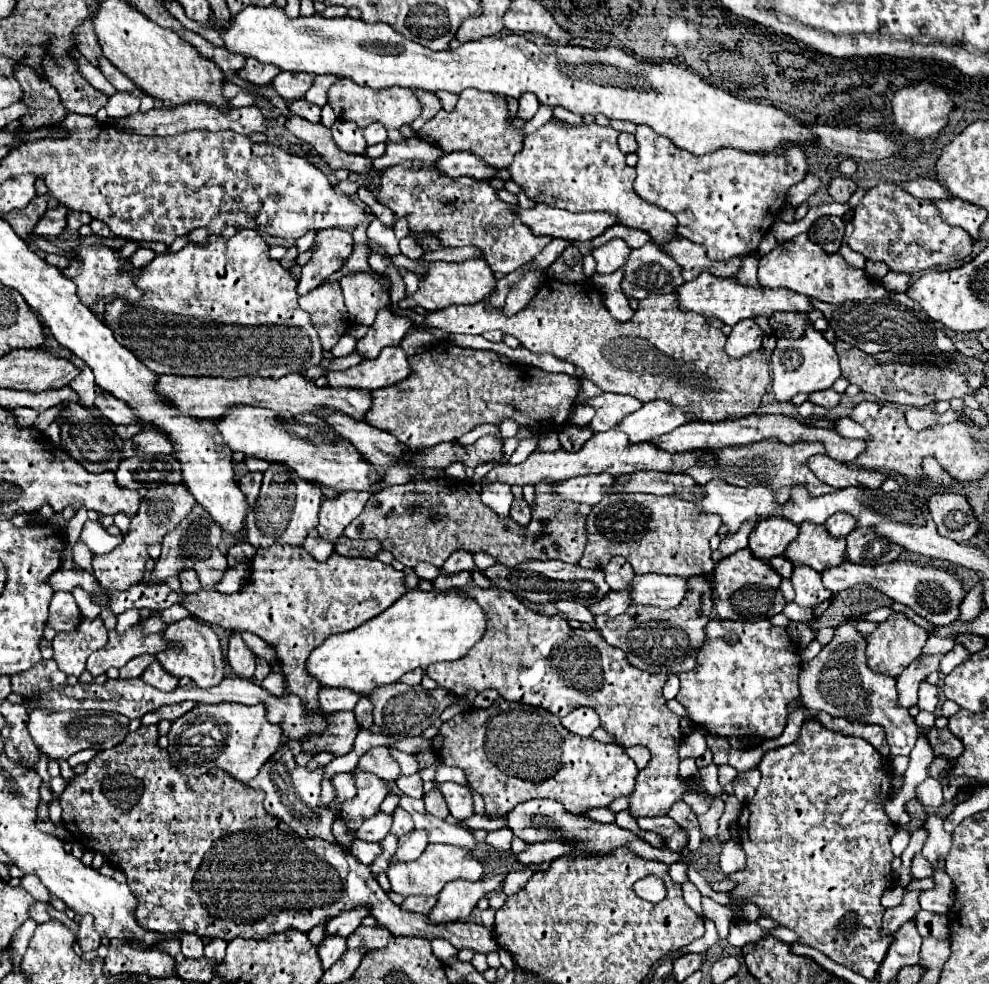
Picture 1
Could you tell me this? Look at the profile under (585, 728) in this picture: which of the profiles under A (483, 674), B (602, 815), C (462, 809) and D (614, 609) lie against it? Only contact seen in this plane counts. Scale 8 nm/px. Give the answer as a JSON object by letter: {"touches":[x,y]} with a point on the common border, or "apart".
{"A":{"touches":[587,707]},"B":"apart","C":"apart","D":"apart"}

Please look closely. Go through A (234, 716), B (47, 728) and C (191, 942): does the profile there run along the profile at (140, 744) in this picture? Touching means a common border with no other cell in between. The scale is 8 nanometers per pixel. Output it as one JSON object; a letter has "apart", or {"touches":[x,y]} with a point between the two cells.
{"A":{"touches":[202,773]},"B":{"touches":[114,745]},"C":{"touches":[193,933]}}

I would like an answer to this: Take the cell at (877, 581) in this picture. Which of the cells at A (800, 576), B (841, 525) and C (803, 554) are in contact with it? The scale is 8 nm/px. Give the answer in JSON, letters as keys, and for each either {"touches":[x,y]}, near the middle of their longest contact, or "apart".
{"A":{"touches":[824,585]},"B":"apart","C":{"touches":[832,566]}}

